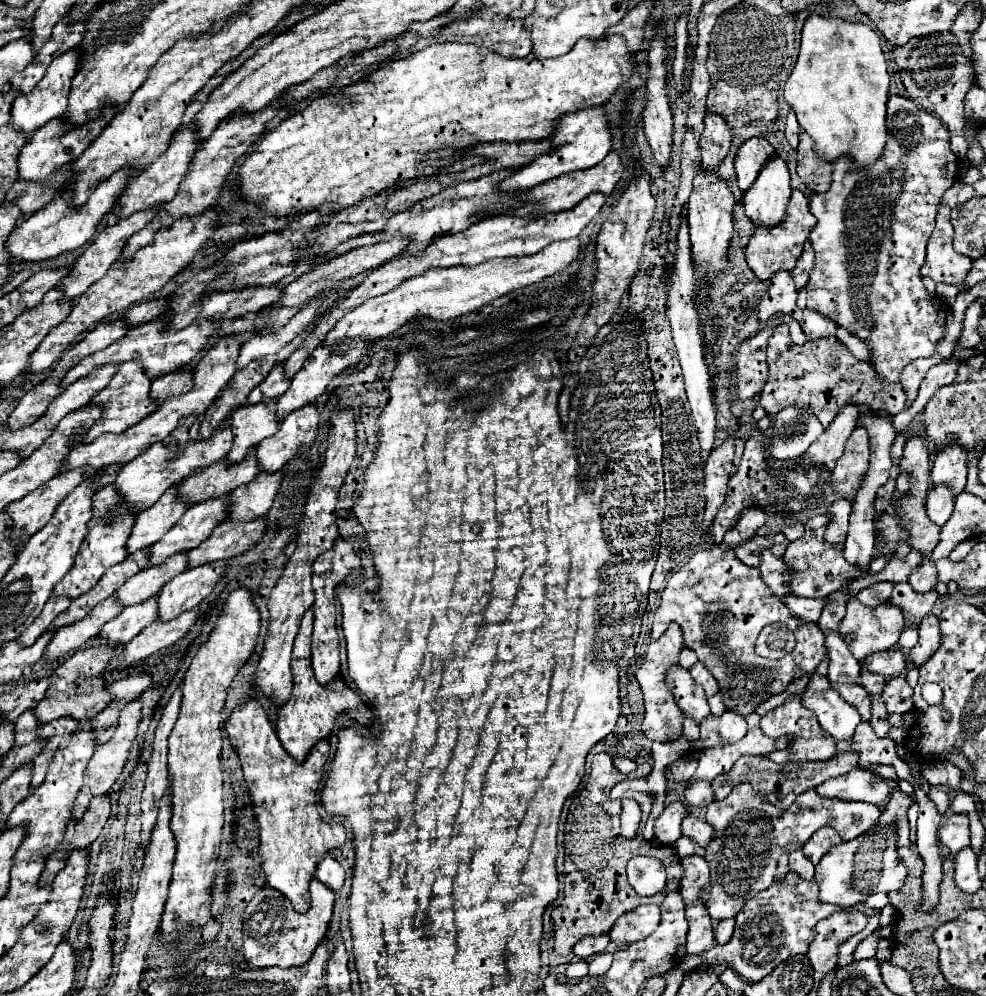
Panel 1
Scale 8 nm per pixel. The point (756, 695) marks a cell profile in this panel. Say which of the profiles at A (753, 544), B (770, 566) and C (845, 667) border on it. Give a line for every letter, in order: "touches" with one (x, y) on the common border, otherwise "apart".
A: touches (741, 560)
B: touches (766, 584)
C: touches (824, 643)

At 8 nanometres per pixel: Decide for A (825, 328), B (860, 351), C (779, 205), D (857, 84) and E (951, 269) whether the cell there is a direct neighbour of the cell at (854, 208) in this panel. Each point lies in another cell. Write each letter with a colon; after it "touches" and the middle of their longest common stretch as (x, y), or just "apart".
A: touches (823, 315)
B: touches (857, 338)
C: apart
D: touches (884, 146)
E: touches (927, 241)

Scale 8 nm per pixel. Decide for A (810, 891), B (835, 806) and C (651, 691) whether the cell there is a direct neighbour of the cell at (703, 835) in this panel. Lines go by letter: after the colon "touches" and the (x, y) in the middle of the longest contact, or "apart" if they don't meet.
A: apart
B: touches (713, 828)
C: apart

